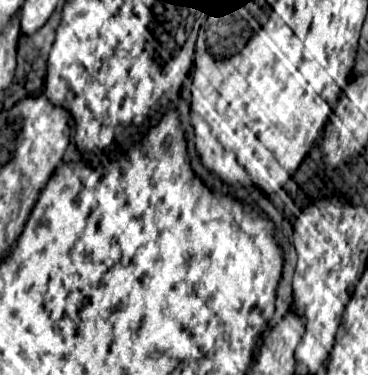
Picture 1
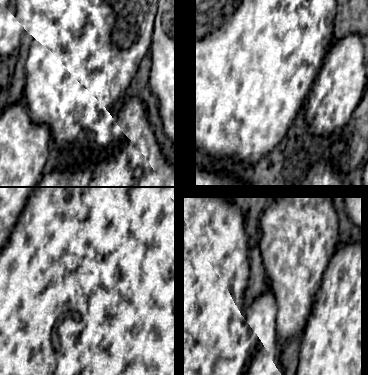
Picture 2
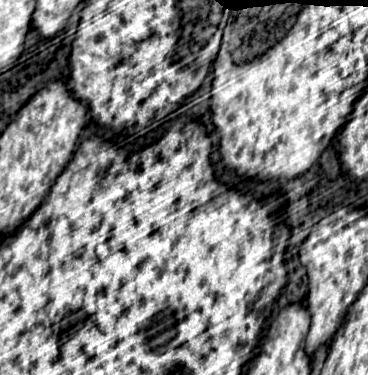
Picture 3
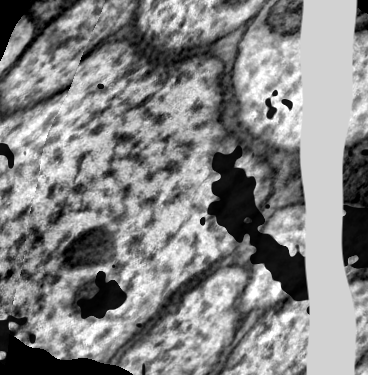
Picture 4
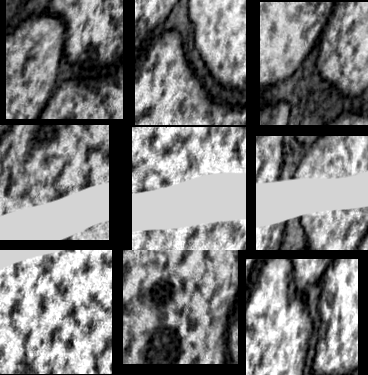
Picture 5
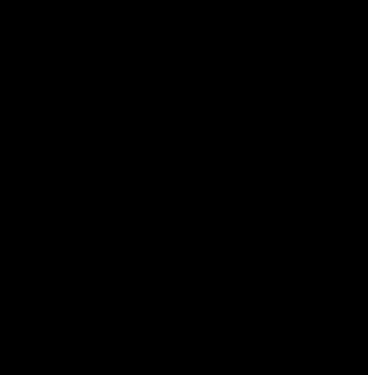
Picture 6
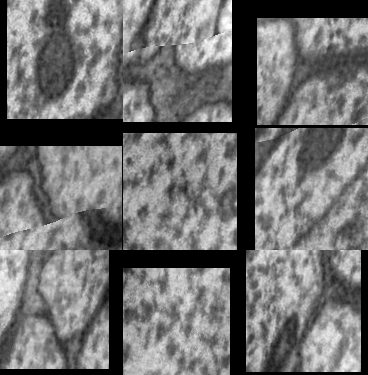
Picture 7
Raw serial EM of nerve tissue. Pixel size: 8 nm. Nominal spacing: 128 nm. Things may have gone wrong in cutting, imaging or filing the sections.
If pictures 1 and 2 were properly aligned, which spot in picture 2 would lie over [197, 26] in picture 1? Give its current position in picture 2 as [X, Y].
[157, 21]

